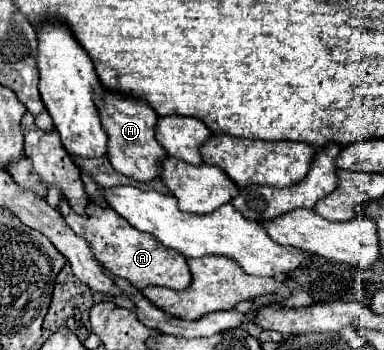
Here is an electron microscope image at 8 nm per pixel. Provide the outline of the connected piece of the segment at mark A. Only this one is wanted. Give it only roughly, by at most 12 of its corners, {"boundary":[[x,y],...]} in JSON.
{"boundary":[[111,207],[57,211],[97,261],[137,289],[181,291],[187,261]]}

